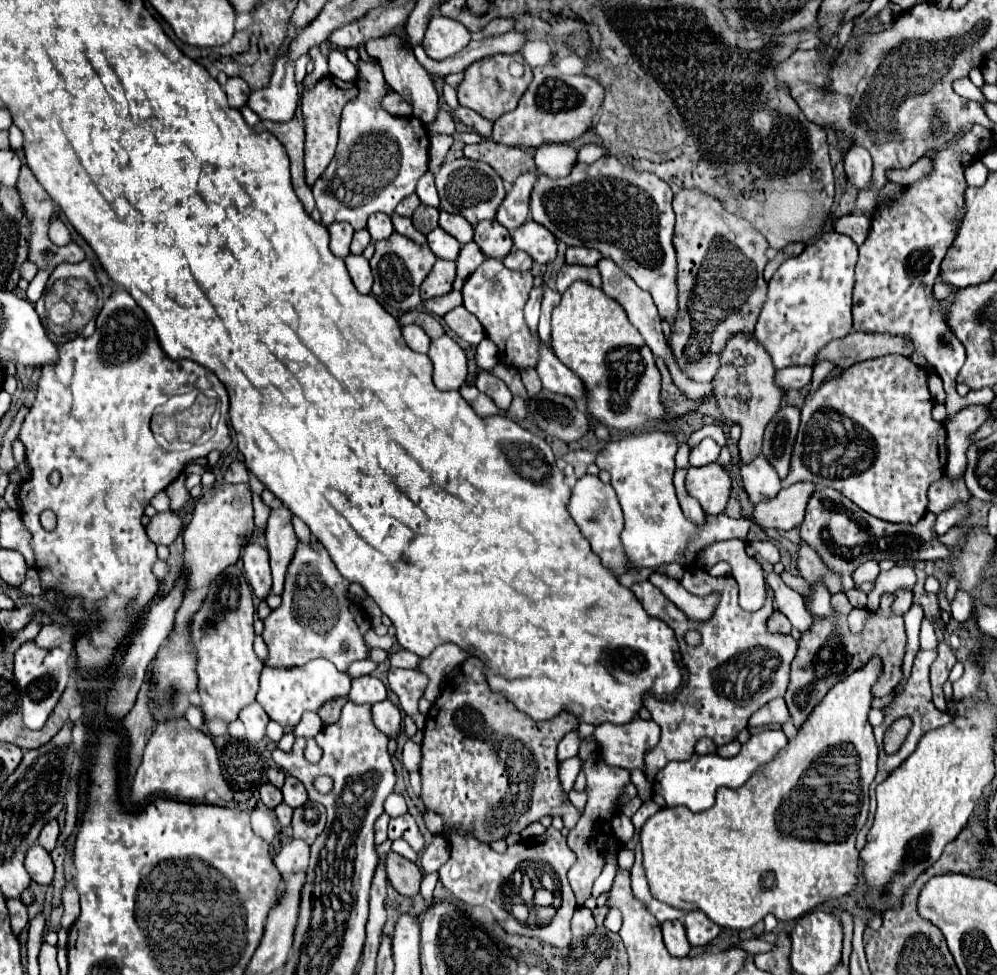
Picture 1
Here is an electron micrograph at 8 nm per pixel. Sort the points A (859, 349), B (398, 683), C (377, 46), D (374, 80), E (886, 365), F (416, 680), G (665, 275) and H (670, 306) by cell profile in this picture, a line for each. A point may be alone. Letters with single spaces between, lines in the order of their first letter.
A
B F
C
D
E
G H

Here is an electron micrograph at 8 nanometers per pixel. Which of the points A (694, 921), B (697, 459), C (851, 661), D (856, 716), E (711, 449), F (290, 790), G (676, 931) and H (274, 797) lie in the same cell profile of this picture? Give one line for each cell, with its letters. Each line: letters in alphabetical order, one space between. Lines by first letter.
A
B E
C
D
F
G
H

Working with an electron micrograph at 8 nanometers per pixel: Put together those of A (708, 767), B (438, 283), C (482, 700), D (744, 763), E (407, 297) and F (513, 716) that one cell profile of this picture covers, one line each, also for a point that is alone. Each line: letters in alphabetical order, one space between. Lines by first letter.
A D
B
C F
E

